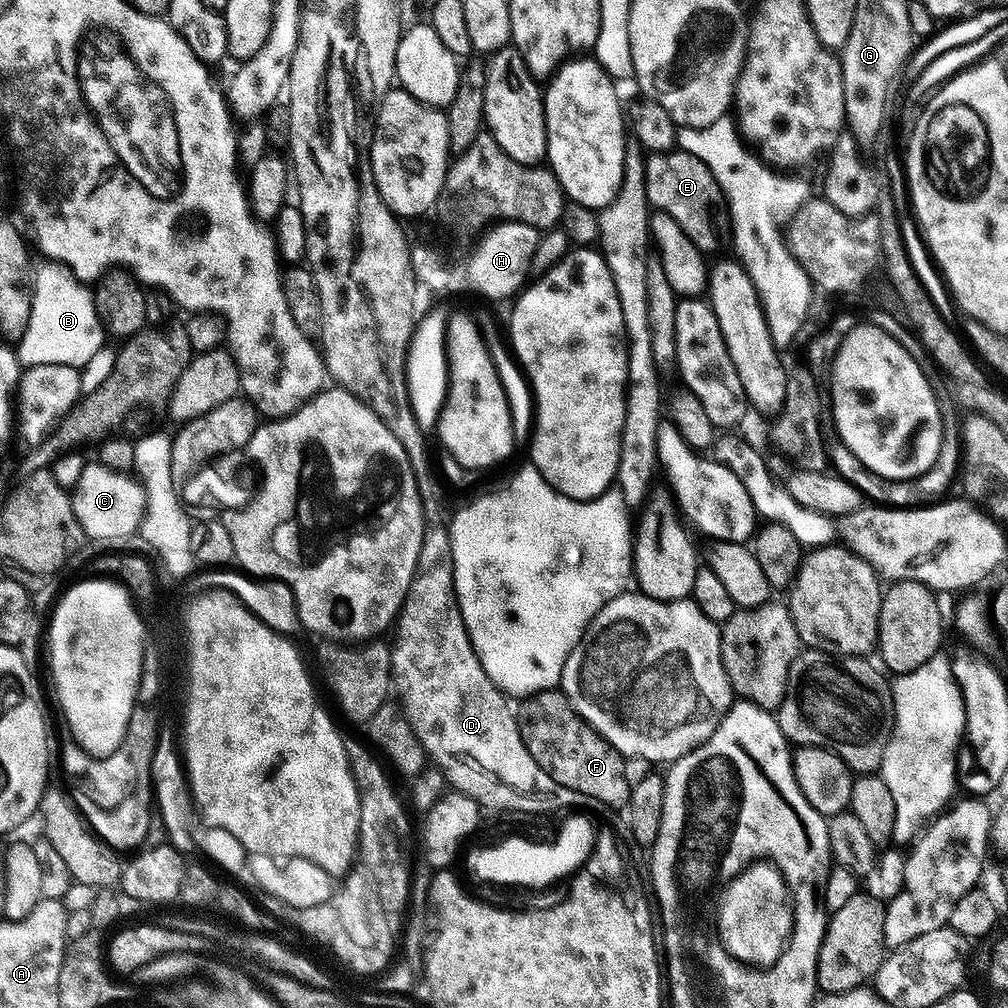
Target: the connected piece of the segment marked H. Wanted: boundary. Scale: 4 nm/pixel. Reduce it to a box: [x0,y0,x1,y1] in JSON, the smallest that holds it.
[464,220,541,301]

